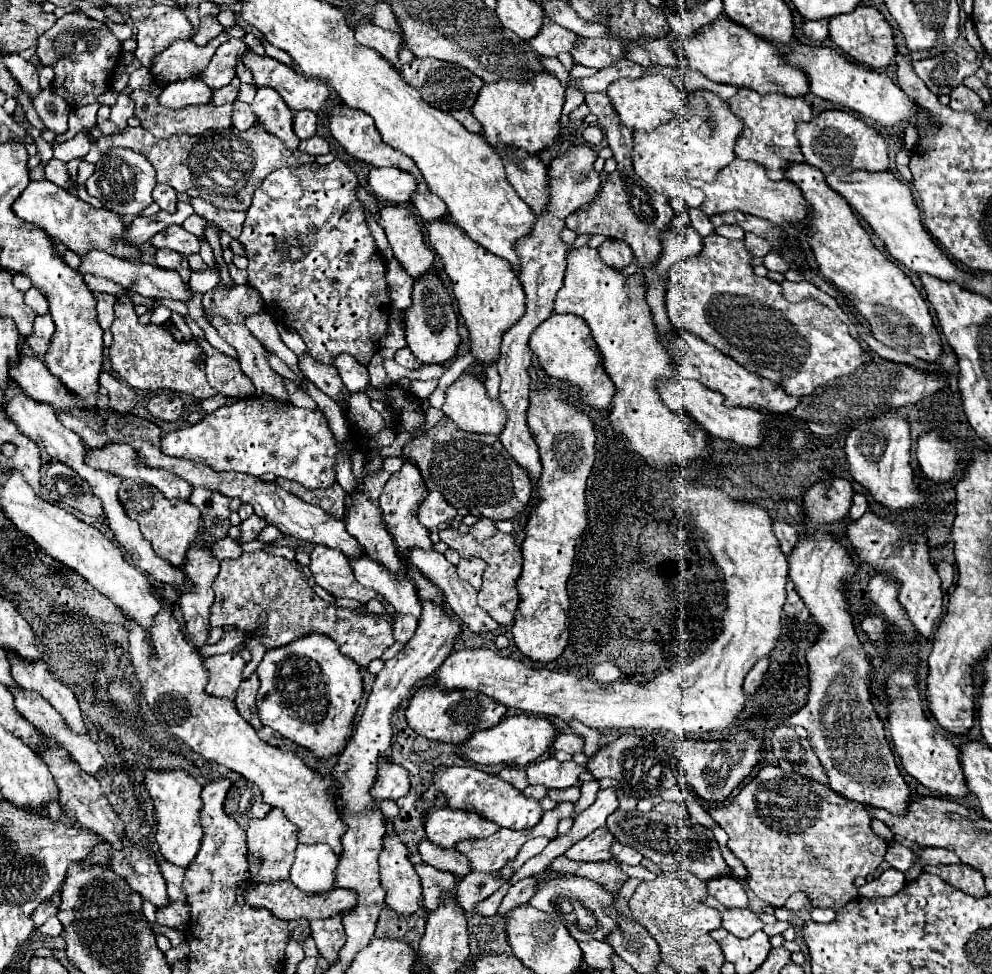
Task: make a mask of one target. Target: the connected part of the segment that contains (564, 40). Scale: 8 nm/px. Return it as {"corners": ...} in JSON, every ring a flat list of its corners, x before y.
{"corners":[[544,16,540,32,532,40,532,48,540,56,558,56,560,52,570,52,574,46,576,46,574,32,566,32,566,28,554,24,554,20,548,20,548,16]]}

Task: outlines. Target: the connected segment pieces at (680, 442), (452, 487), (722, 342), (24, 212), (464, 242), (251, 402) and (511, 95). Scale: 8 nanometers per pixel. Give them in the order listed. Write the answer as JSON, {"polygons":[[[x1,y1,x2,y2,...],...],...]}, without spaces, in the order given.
{"polygons":[[[574,248,568,252,564,286,556,294,554,312,578,314,590,326,602,354,604,370,616,384,610,420,616,432,628,436,632,450,636,450,652,468,686,464,692,458,704,458,708,454,702,426,694,426,692,418,684,412,668,410,656,392,660,376,676,376,678,370,658,340,656,326,644,298,642,280,636,276,622,276,622,272,602,264,596,248]],[[446,416,438,426,414,436,414,440,404,446,402,458,412,460,420,468,428,490,440,492,458,510,466,508,472,514,480,514,496,522,518,516,530,502,532,482,526,472,508,456,498,436,468,434]],[[718,234,704,238,704,248,696,258,676,262,668,272,666,310,674,328,692,332,704,342,718,348,722,354,734,358,738,364,756,372,762,378,778,382,788,394,804,396,814,388,826,384,832,378,854,372,860,364,870,362,870,354,862,352,860,344,850,336,848,326,842,324,832,310,816,300,804,300,800,304,786,302,780,292,780,284,760,278,752,272,750,254,740,240,728,240]],[[32,180,28,188,18,196,18,202,12,204,12,212,38,228,42,228,50,238,60,240,66,248,70,248,76,254,84,254,92,248,104,250,112,256,126,258,126,260,138,260,140,252,136,246,128,242,112,242,112,238,120,236,124,230,124,222,116,212,110,212,106,208,96,210,82,202,76,194,72,194,66,188,60,188,48,180]],[[438,218,426,222,428,242,442,258,444,272,452,280,454,298,458,302,460,314,466,322,470,332,470,350,480,362,492,362,500,356,500,342,502,334,522,318,526,304,524,304,524,288,510,264,492,252,486,252,480,244,470,240,458,224,448,222,446,218]],[[250,396,234,402,232,406,222,406,216,412,206,414,198,424,166,434,162,438,162,452,208,464,218,472,232,470,250,476,272,472,280,478,294,480,310,490,316,490,336,484,334,468,338,464,338,456,346,454,352,458,356,452,362,452,364,440,364,432,350,428,346,442,338,442,320,408,308,410,290,402]],[[542,70,518,76,518,80,506,78,494,84,484,84,478,92,472,114,482,124,482,136,492,148,496,148,498,154,506,154,504,150,512,148,524,148,530,154,536,154,552,144,560,134,558,122,564,106,564,96,566,86,558,82,554,74]]]}

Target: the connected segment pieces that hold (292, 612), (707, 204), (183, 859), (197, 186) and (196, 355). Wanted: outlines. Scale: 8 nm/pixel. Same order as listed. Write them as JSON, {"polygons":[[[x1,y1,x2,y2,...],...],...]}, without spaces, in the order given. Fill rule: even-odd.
{"polygons":[[[242,552,240,558,224,558,220,560,220,572,214,580,214,592,216,592,216,600,212,604,212,614,210,614,210,624,212,626,236,626,238,630,246,632,246,634,268,634,268,638,264,640,266,648,278,648,288,644,290,640,304,636,308,632,320,632,330,636,338,646,340,652,348,658,352,658,356,664,366,666,370,660,380,658,382,652,394,644,394,636,392,636,392,626,384,620,374,620,368,616,358,616,348,608,338,608,336,604,330,604,326,600,322,600,320,596,316,596,316,592,308,586,308,580,302,576,302,570,298,568,296,562,290,562,286,558,280,556,270,556,266,552],[262,610,268,610,268,622,266,624,258,624,258,616]],[[736,158,722,170,718,170,718,180,710,184,696,180,696,188,700,188,706,194,704,202,700,204,700,210,708,216,726,212,726,210,740,210,740,212,746,212,758,218,766,218,778,226,786,226,786,224,804,226,802,220,806,218,806,212,808,212,806,202,794,184,790,184,788,180,774,182,766,176,760,164,754,164,750,160,746,162,742,158]],[[174,768,174,770,146,770,146,788,154,802,154,814,158,822,156,844,160,848,160,854,168,862,186,868,194,860,202,840,202,826,200,826,202,786,186,770]],[[126,128,122,134,102,136,96,140,100,152,106,152,110,146,132,148,140,152,154,168,156,178,162,184,172,186,176,192,188,192,188,196,198,196,202,200,212,202,222,210,248,210,250,200,258,184,276,168,292,168,304,162,316,162,302,152,290,152,284,148,282,140,264,128,248,128,246,132,234,132,234,128,210,130,198,136,170,136,166,140,158,140,146,128]],[[120,296,116,306,116,318,112,322,114,342,110,346,110,362,116,374,128,382,132,388,140,390,172,390,184,396,194,396,198,400,214,396,216,390,208,386,204,366,198,366,198,360,204,360,204,352,194,342,176,342,162,326,158,324,140,324,134,312,134,304,128,296]]]}

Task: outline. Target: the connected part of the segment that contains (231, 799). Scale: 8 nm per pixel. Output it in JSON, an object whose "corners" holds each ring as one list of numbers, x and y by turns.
{"corners":[[244,776,232,782,232,788,224,802,224,812,232,816,232,820,236,820,242,830,248,828,250,818,262,818,270,810,272,808,262,802,262,794,254,786,254,782,246,780]]}

